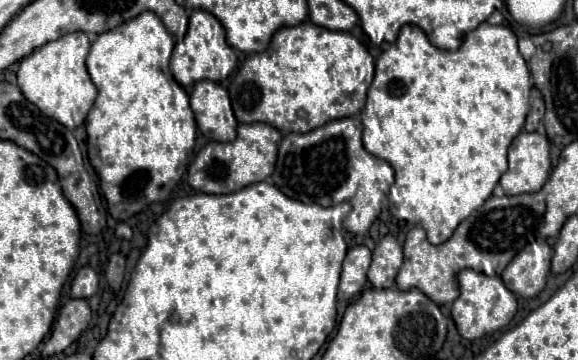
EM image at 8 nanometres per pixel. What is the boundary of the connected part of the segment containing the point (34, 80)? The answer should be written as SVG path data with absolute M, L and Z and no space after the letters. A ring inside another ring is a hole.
M69 32L33 50L29 56L25 56L19 62L19 70L17 70L17 84L25 94L25 98L37 104L41 112L53 116L53 120L61 122L69 130L85 122L87 112L91 110L93 100L97 98L97 88L85 68L85 58L89 54L89 48L91 42L85 36L85 32Z

